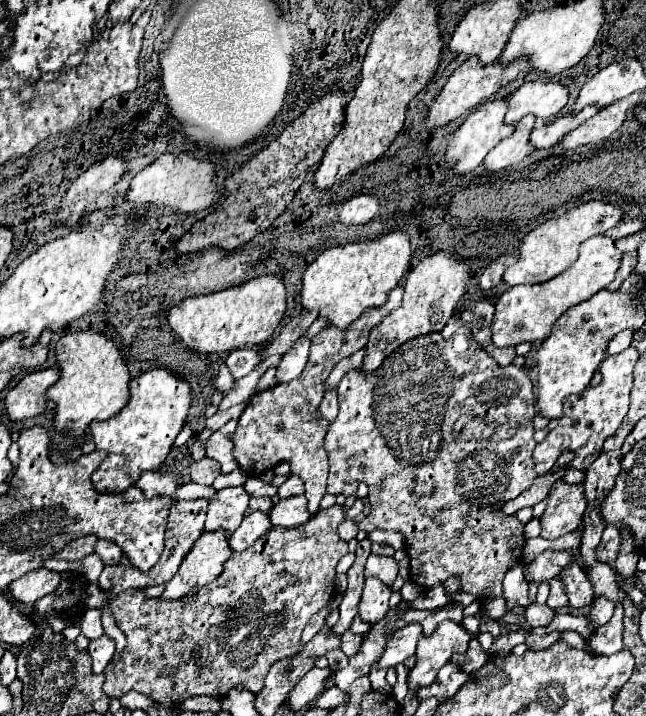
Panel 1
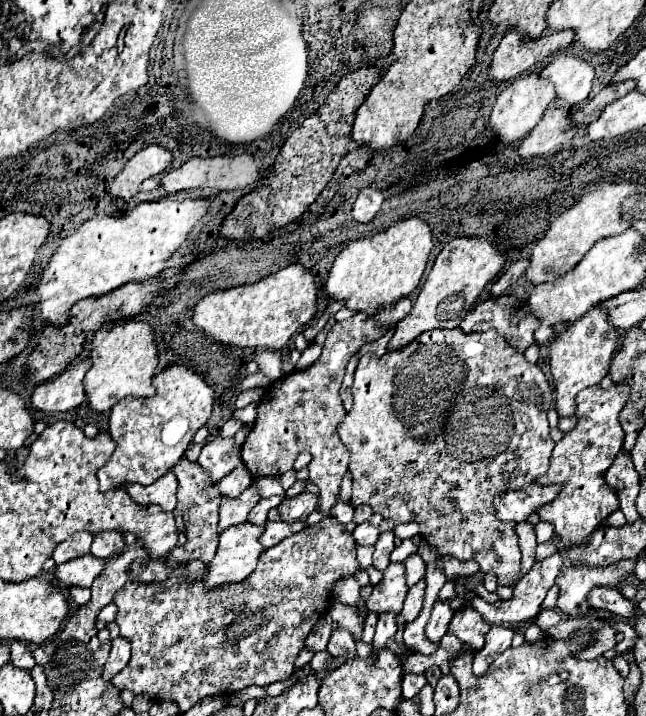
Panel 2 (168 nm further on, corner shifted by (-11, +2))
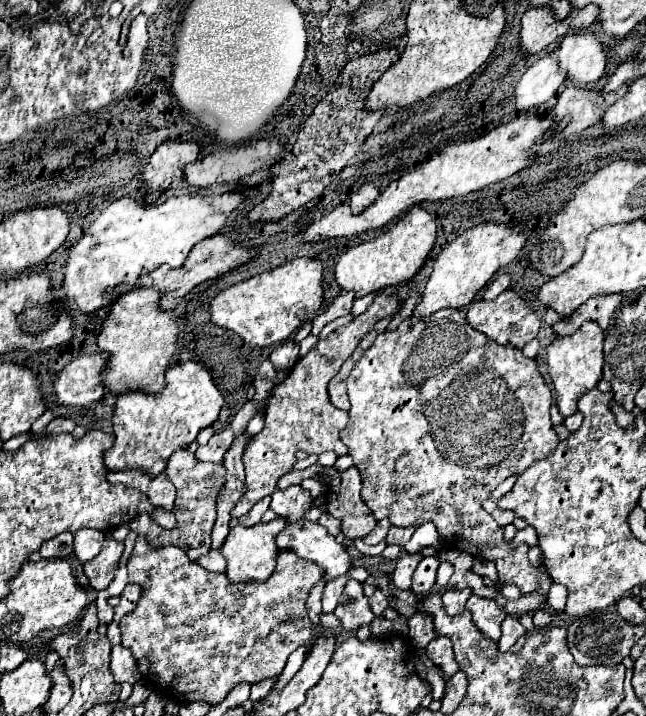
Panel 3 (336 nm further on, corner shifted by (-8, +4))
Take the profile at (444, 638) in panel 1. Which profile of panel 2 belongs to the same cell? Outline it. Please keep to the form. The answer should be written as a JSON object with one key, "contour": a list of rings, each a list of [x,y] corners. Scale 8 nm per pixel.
{"contour":[[[464,606],[456,610],[448,632],[456,634],[460,642],[470,644],[474,650],[480,650],[484,646],[484,638],[488,630],[490,630],[490,624],[472,606]]]}

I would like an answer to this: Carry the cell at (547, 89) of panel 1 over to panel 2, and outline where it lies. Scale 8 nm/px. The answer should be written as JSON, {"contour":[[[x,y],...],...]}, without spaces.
{"contour":[[[558,52],[540,74],[556,86],[560,100],[564,100],[568,106],[576,106],[584,102],[592,90],[594,66],[574,54]]]}

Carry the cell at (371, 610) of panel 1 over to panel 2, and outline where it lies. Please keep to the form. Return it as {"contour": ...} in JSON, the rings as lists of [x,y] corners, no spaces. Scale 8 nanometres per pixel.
{"contour":[[[390,564],[388,570],[384,570],[384,580],[374,586],[370,598],[366,600],[366,606],[370,612],[392,612],[398,614],[402,610],[404,598],[408,594],[404,564]]]}

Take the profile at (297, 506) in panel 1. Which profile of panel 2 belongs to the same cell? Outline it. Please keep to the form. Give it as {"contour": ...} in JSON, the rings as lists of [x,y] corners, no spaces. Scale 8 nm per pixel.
{"contour":[[[302,492],[302,494],[294,496],[294,498],[286,498],[284,502],[280,502],[278,512],[280,512],[282,520],[288,522],[288,524],[298,522],[298,520],[304,522],[310,516],[310,512],[314,512],[316,502],[318,502],[318,498],[314,494]]]}

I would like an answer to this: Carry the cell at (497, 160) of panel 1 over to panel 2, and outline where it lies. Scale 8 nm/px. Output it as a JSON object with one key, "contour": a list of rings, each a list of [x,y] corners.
{"contour":[[[550,106],[544,112],[540,124],[530,132],[530,136],[526,136],[522,140],[518,154],[522,158],[546,154],[546,152],[562,146],[570,138],[574,138],[578,128],[586,128],[586,122],[574,124],[562,106]]]}

